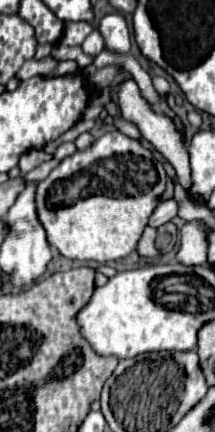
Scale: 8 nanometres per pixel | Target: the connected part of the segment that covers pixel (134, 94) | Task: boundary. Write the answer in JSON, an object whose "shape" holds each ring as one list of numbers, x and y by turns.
{"shape":[[133,79,123,81,123,83,117,87,117,93,119,93,119,103,121,103,121,113,123,113,123,117,125,117,127,121,135,123,135,125,139,127,139,131,143,133,143,137,145,137,147,141,151,141,151,143,155,145,155,149,161,151,161,153,167,157,167,161,169,161,169,163,175,167,175,171,177,171,179,183,181,183,185,189,189,189,189,185,191,185,191,181,189,181,189,175,191,175,191,169,189,169,189,153,187,153,187,147,185,147,185,143,183,143,181,133,175,129,173,121,171,121,169,117,165,117,163,113,157,113,157,111,151,109,151,105,141,97,139,87,137,87,137,83,135,83]]}

